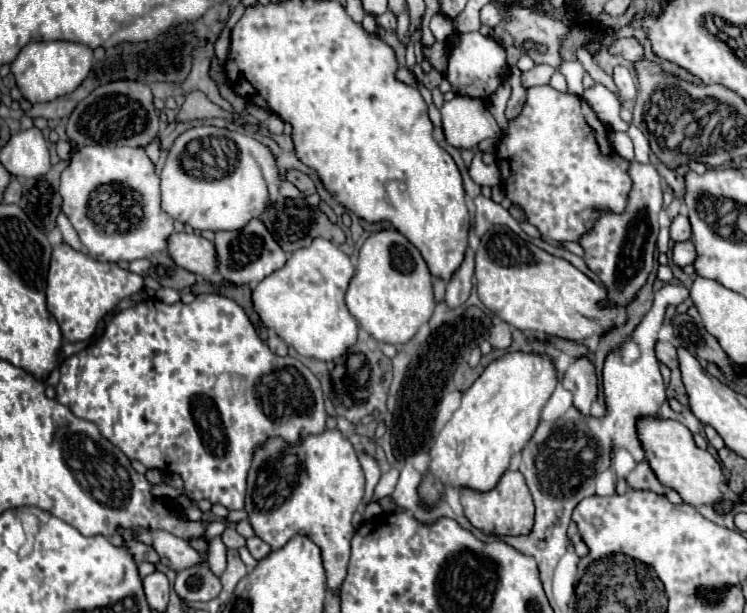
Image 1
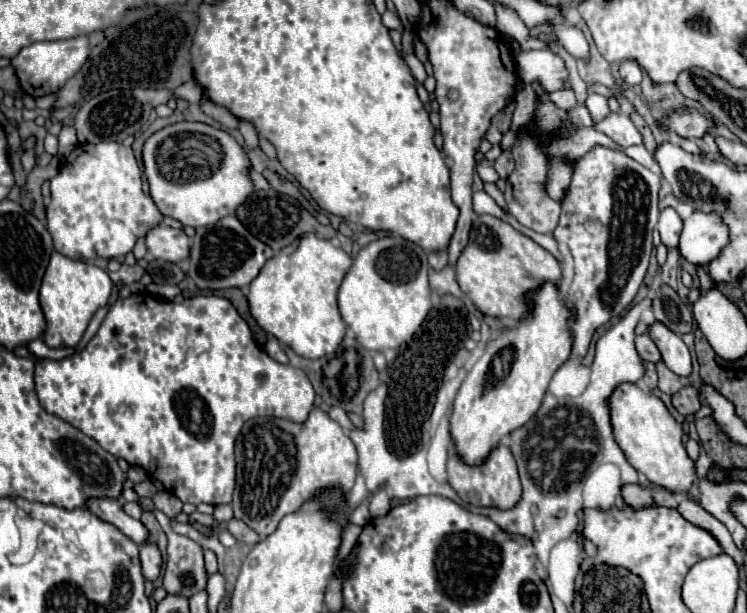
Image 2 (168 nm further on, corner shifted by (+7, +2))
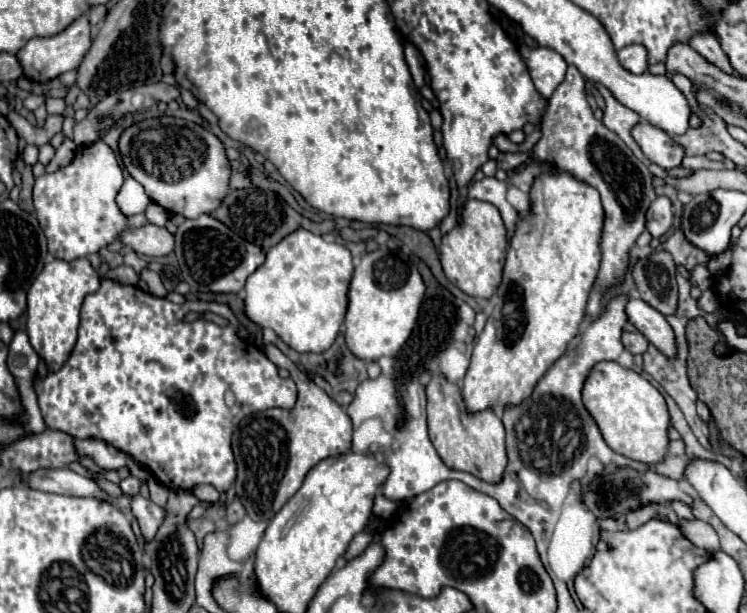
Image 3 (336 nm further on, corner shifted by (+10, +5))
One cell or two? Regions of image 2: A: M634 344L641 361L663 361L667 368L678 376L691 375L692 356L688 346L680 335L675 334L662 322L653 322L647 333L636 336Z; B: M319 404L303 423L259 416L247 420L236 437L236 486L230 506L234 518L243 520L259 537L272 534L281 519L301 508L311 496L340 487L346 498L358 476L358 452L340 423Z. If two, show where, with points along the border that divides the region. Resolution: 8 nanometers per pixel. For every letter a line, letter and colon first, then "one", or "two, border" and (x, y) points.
A: two, border (647, 332), (657, 348), (661, 360)
B: one

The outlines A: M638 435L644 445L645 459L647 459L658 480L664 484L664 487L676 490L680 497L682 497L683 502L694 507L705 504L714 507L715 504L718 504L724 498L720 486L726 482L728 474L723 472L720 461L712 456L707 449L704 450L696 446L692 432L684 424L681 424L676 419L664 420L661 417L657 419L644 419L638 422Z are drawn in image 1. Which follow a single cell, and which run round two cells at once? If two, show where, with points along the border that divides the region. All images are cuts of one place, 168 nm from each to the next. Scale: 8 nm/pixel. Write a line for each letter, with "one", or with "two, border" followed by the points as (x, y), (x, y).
A: one

